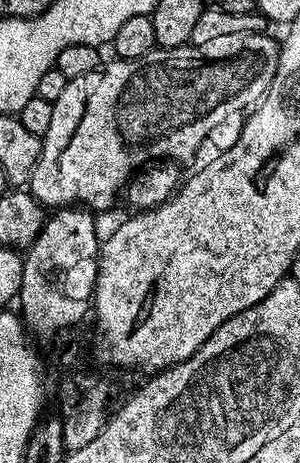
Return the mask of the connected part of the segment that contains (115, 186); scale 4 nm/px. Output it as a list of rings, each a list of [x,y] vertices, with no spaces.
[[[234,32],[234,36],[218,36],[214,40],[206,40],[206,44],[201,46],[189,44],[171,48],[157,48],[141,58],[112,60],[109,66],[107,63],[101,70],[86,72],[86,76],[68,79],[66,88],[62,88],[62,96],[58,96],[58,100],[52,103],[50,128],[42,135],[40,155],[38,156],[38,164],[34,164],[30,193],[45,208],[68,208],[73,204],[83,204],[87,209],[99,212],[99,210],[108,210],[115,204],[116,197],[119,194],[121,197],[122,191],[127,187],[130,179],[137,171],[155,163],[157,160],[171,160],[176,164],[185,164],[184,162],[194,161],[196,153],[199,150],[206,149],[207,146],[212,149],[212,152],[229,150],[238,140],[238,136],[244,127],[244,121],[260,105],[260,101],[264,99],[264,94],[272,82],[273,55],[277,53],[278,42],[277,39],[272,39],[270,35],[271,33],[268,32],[262,34]]]

